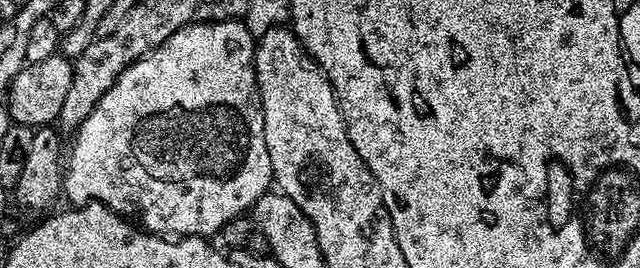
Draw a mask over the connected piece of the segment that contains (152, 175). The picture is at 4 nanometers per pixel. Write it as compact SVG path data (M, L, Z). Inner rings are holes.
M239 19L217 20L215 22L201 22L188 24L179 28L166 42L162 42L153 52L135 60L123 74L116 79L112 89L107 92L94 106L94 110L75 129L72 149L66 152L66 167L62 172L62 192L68 195L68 204L79 205L82 198L88 202L105 204L111 212L117 212L125 218L140 216L139 223L147 231L169 238L182 236L202 236L212 238L219 233L236 216L243 216L256 203L257 198L269 191L273 183L270 154L266 150L264 137L264 113L260 110L260 89L256 86L256 46L254 32L247 28ZM160 148L184 148L184 152L160 152Z

